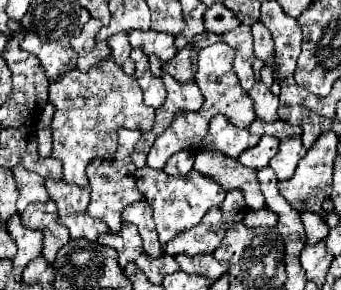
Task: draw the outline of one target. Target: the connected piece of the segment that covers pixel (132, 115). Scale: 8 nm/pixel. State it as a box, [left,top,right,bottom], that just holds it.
[49,57,155,187]

